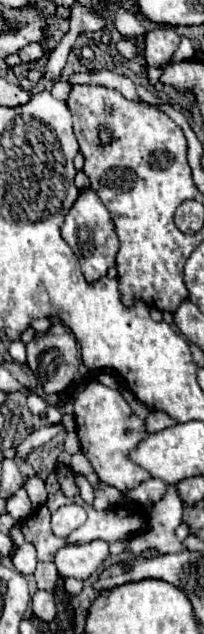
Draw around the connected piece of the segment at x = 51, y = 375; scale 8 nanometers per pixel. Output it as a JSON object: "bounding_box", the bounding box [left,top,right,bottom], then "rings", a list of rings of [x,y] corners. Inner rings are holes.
{"bounding_box":[27,319,79,393],"rings":[[[53,319],[53,325],[47,333],[37,333],[37,337],[27,343],[27,363],[45,393],[65,391],[79,375],[79,351],[75,335],[57,319]]]}

